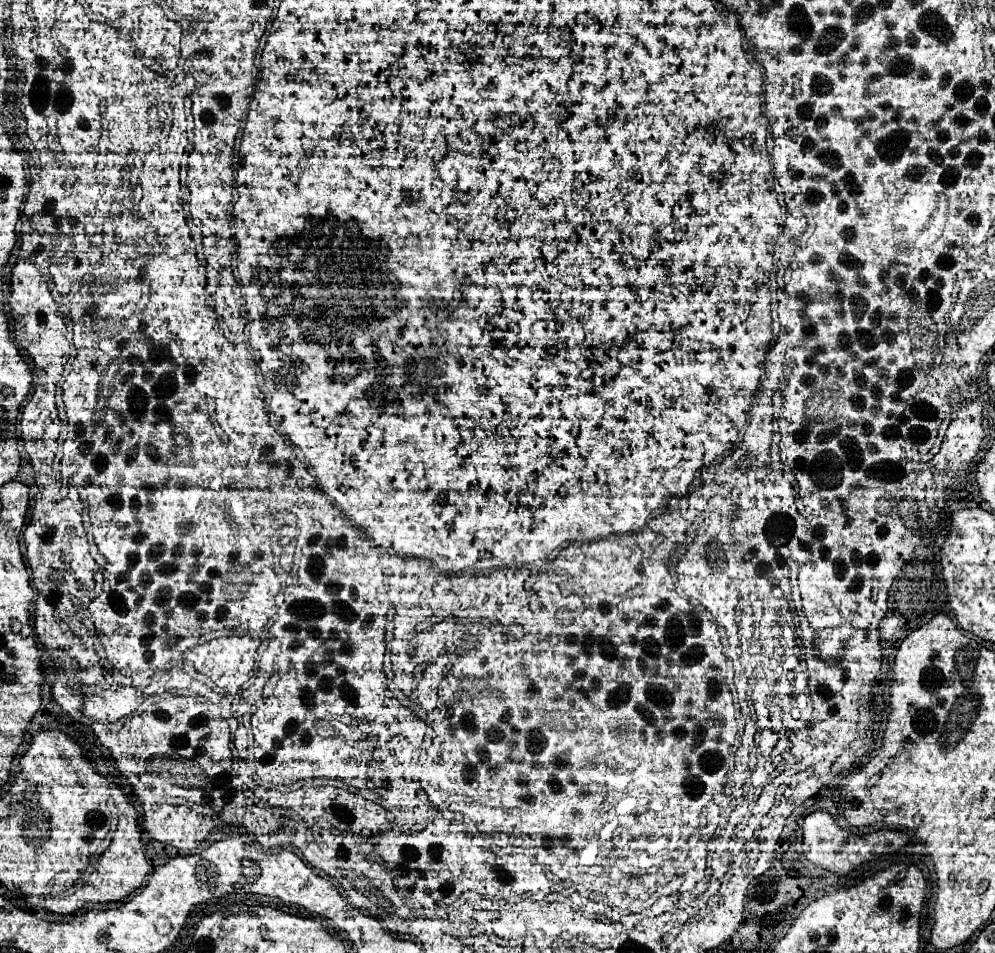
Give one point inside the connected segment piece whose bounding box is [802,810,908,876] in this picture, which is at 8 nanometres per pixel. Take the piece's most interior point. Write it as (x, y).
(827, 846)

